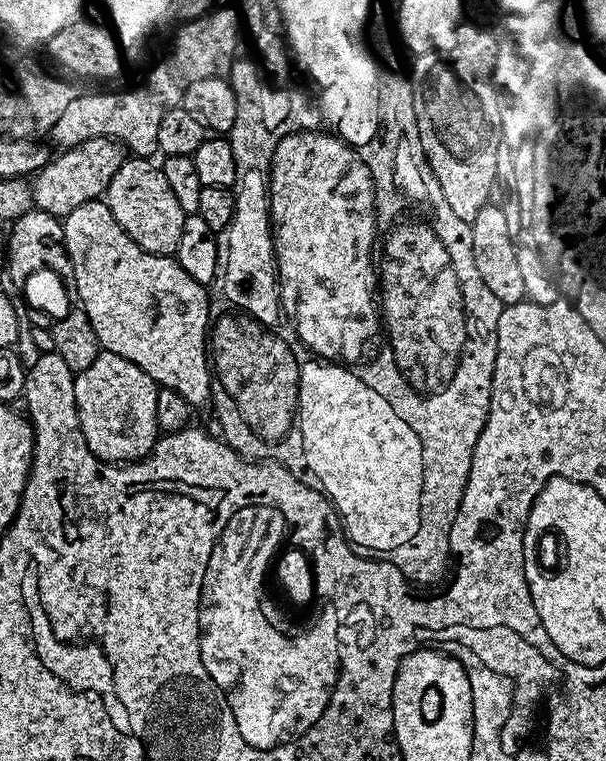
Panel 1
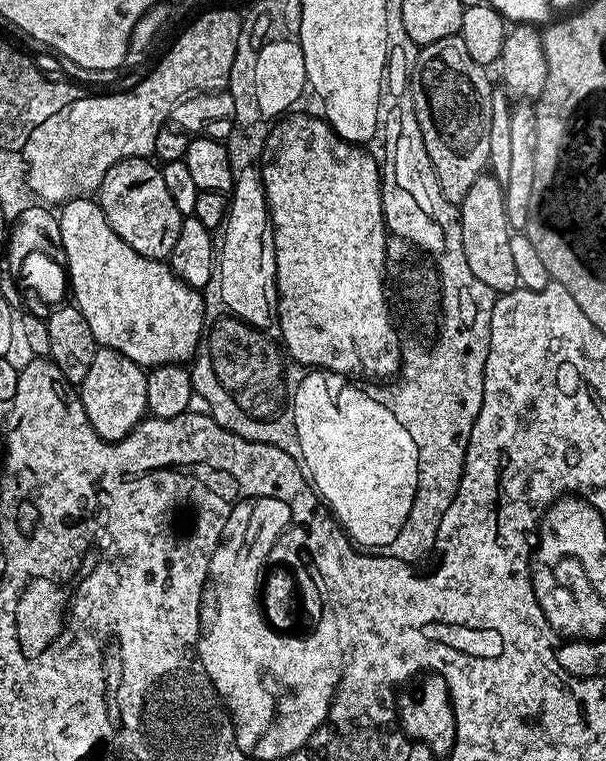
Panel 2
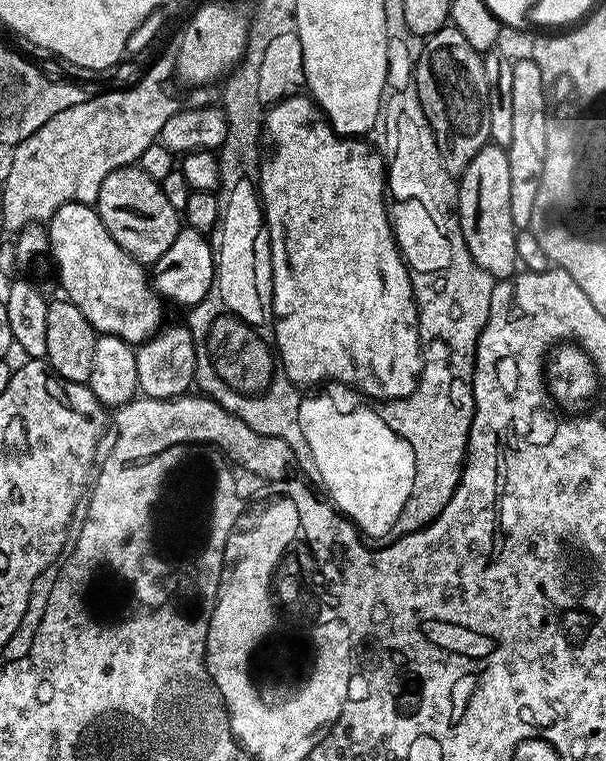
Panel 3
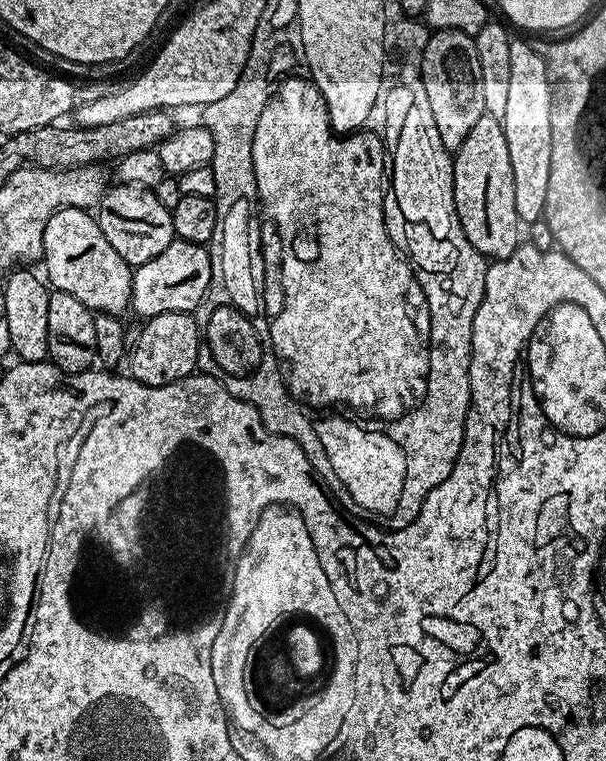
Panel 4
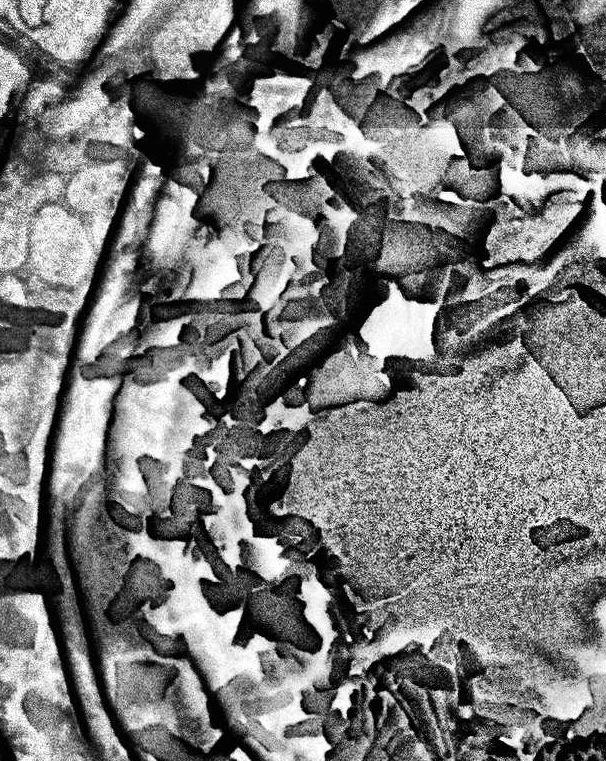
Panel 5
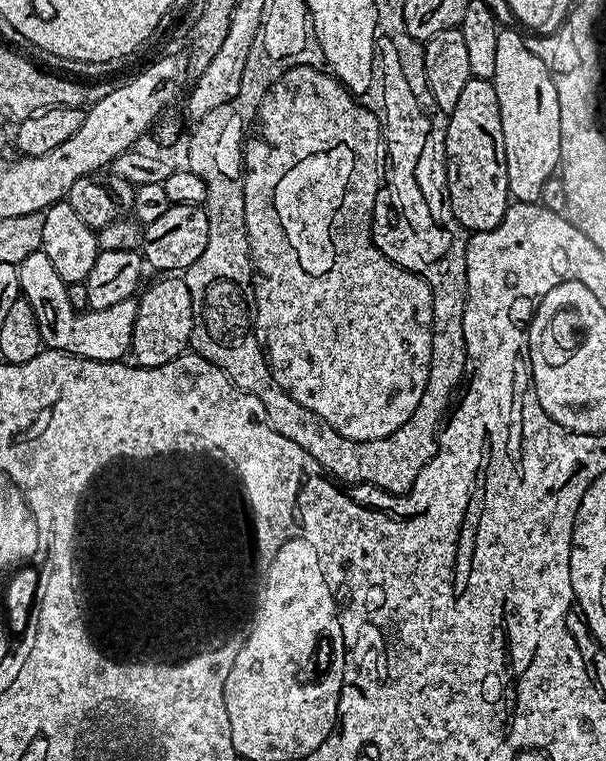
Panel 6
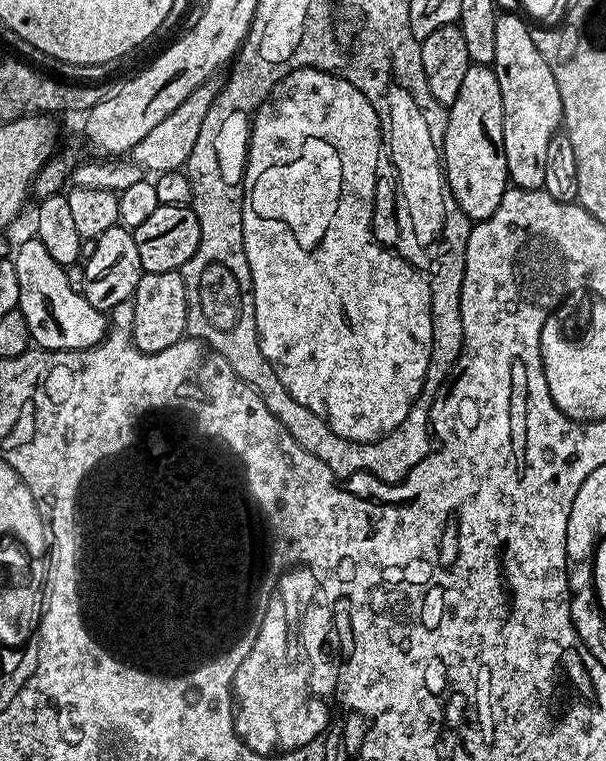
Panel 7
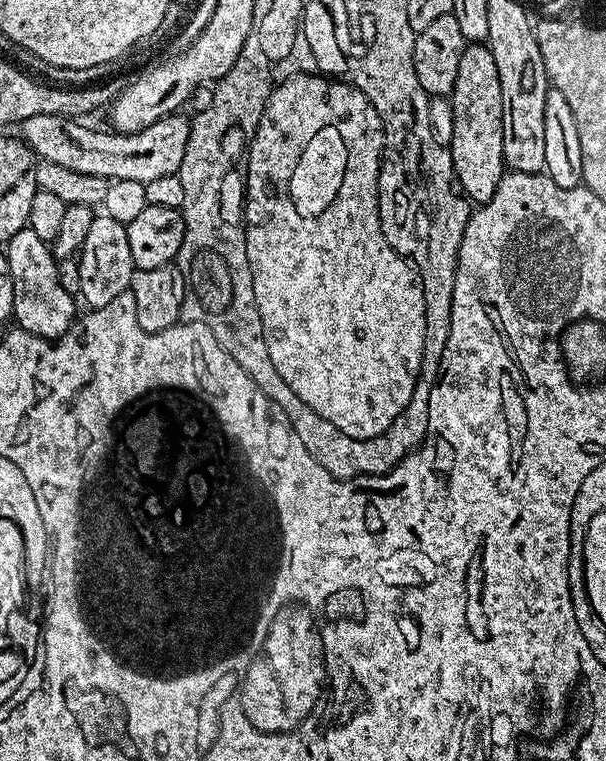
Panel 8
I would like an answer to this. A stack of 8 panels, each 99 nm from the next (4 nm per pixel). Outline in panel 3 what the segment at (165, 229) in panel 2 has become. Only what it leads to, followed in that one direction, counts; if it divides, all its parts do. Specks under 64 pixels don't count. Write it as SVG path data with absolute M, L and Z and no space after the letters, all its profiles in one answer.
M128 165L120 167L118 170L111 171L103 179L102 187L99 190L99 196L94 205L99 217L102 218L103 225L106 226L107 232L122 246L140 264L151 266L170 248L174 239L182 227L182 220L179 211L176 211L170 205L166 198L161 183L156 181L148 174L144 168L139 165Z

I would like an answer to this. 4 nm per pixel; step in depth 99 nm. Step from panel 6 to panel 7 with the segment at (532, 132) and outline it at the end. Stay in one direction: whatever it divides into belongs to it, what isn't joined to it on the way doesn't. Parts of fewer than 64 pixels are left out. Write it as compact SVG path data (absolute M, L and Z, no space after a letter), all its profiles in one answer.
M512 12L505 16L504 13L497 15L494 26L494 69L502 92L508 179L517 189L527 190L544 187L547 150L550 140L561 131L564 111L562 98L558 94L558 82L554 82L554 74L550 74L546 58L542 58L542 54L538 54L538 46L534 46L529 21L520 16Z

